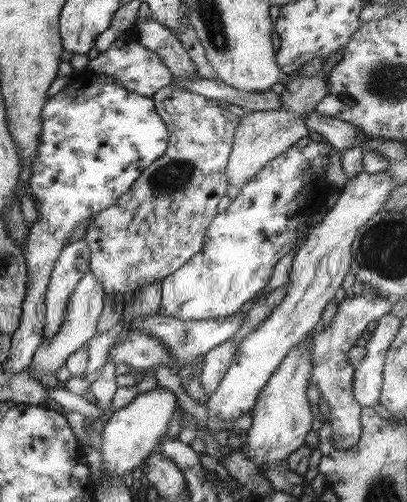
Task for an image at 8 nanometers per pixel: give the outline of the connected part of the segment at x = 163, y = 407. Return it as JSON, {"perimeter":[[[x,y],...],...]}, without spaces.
{"perimeter":[[[158,387],[150,392],[136,395],[126,408],[116,410],[106,419],[106,426],[101,431],[103,473],[108,478],[124,476],[124,472],[133,472],[140,467],[142,460],[154,450],[154,446],[165,436],[168,424],[177,411],[177,397],[174,392]]]}

